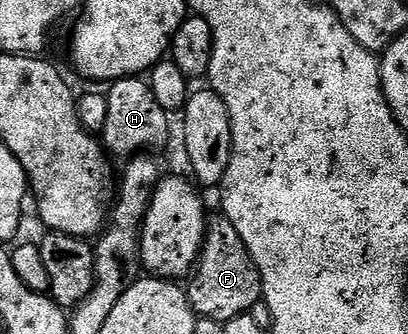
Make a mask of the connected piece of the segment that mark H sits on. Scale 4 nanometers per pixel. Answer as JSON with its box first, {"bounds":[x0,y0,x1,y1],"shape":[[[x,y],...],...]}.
{"bounds":[101,77,171,157],"shape":[[[132,77],[114,80],[106,96],[108,116],[101,134],[101,142],[112,156],[130,157],[146,152],[148,149],[155,149],[151,147],[166,145],[167,134],[171,131],[170,125],[167,124],[169,112],[161,109],[161,105],[157,105],[157,97],[153,97],[150,82],[146,78]]]}

